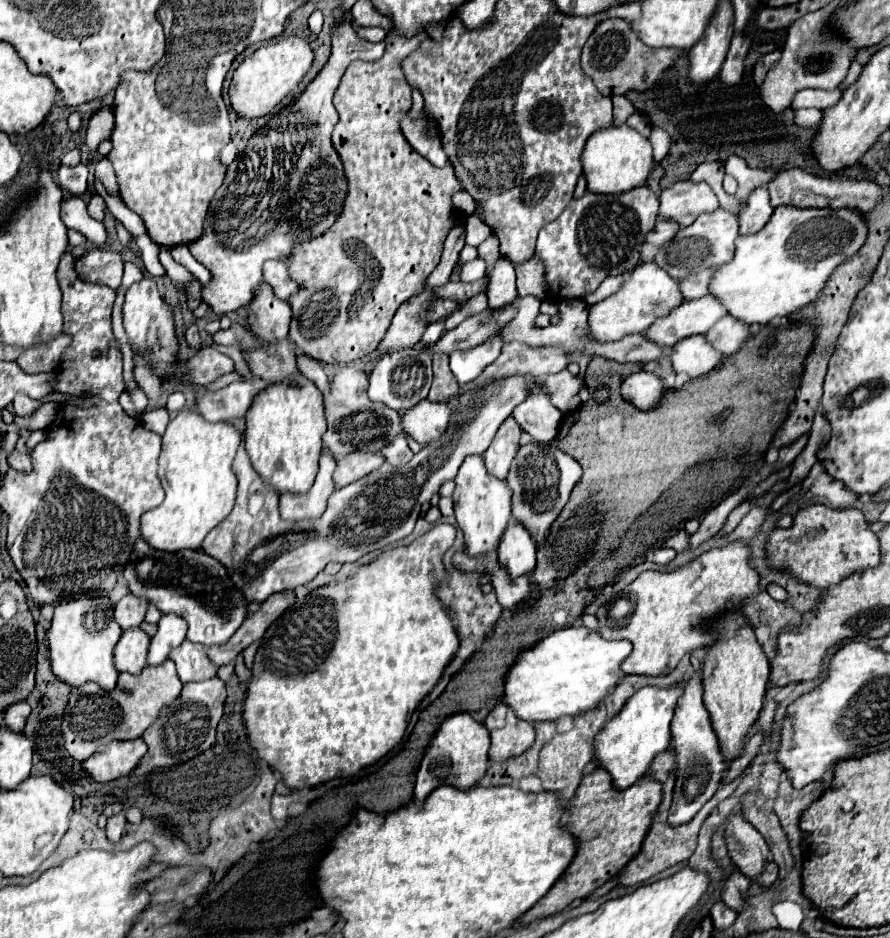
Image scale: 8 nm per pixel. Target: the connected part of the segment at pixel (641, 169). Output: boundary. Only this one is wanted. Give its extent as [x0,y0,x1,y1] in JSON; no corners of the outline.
[582,125,652,193]

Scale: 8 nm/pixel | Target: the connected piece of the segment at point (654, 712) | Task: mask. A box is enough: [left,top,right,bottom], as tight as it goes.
[594,683,682,791]

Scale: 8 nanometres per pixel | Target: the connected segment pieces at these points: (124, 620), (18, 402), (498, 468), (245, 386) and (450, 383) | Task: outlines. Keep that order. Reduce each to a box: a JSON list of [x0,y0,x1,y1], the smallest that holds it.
[[114,593,148,631],[12,393,38,417],[484,417,522,479],[196,379,266,421],[428,353,460,403]]

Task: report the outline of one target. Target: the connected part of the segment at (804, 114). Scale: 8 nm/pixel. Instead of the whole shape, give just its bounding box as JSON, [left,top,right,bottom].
[794,109,822,127]

